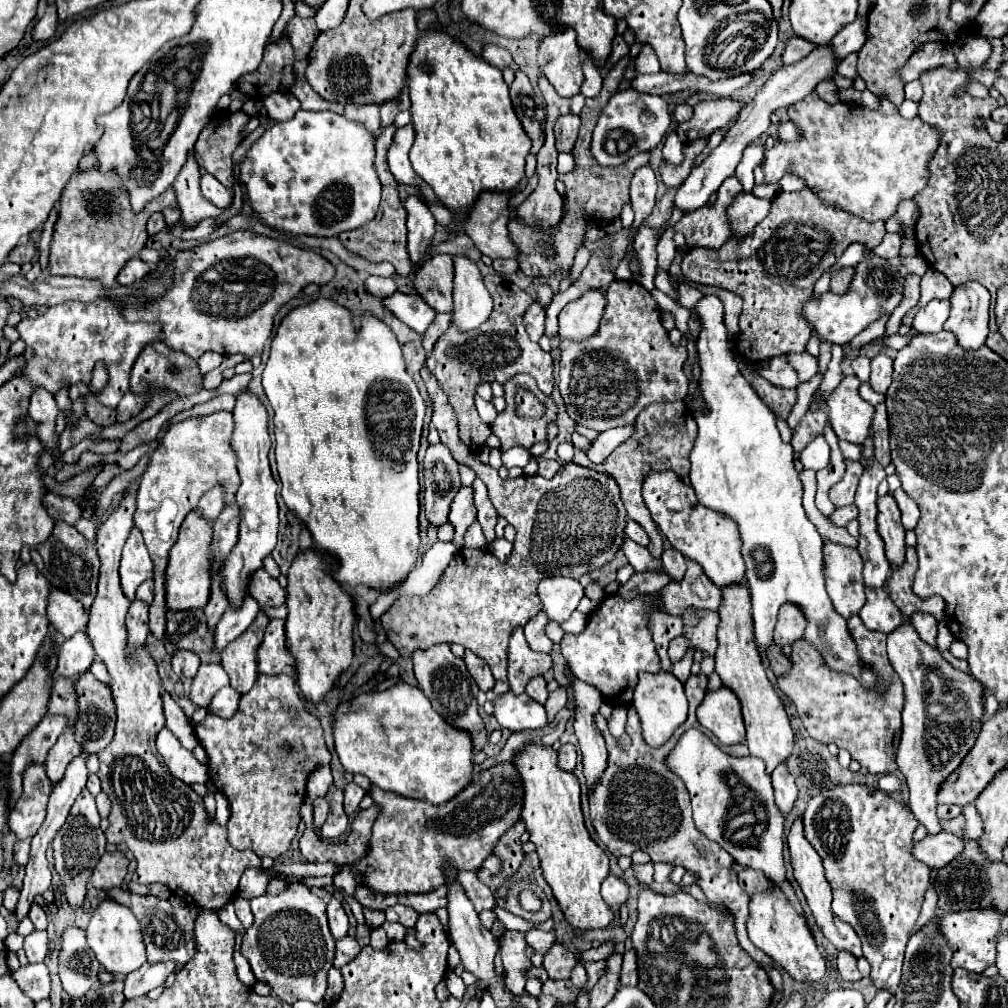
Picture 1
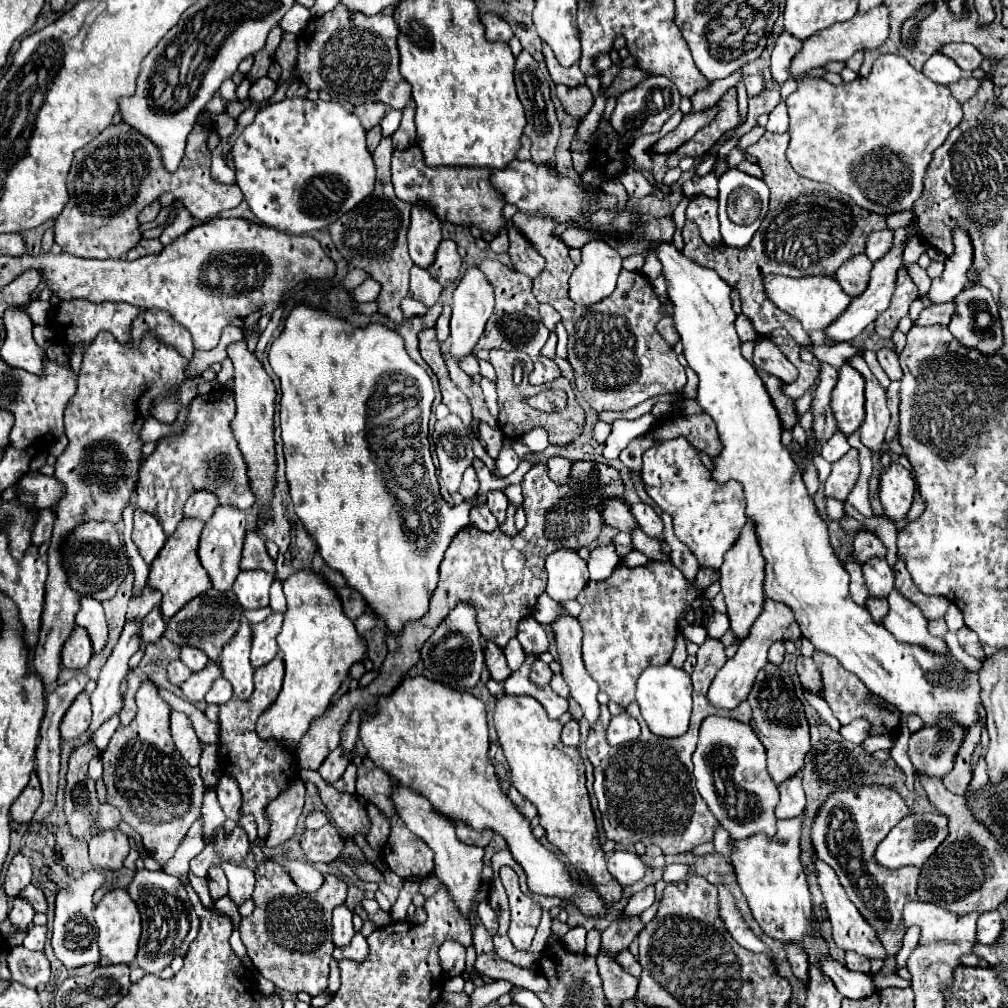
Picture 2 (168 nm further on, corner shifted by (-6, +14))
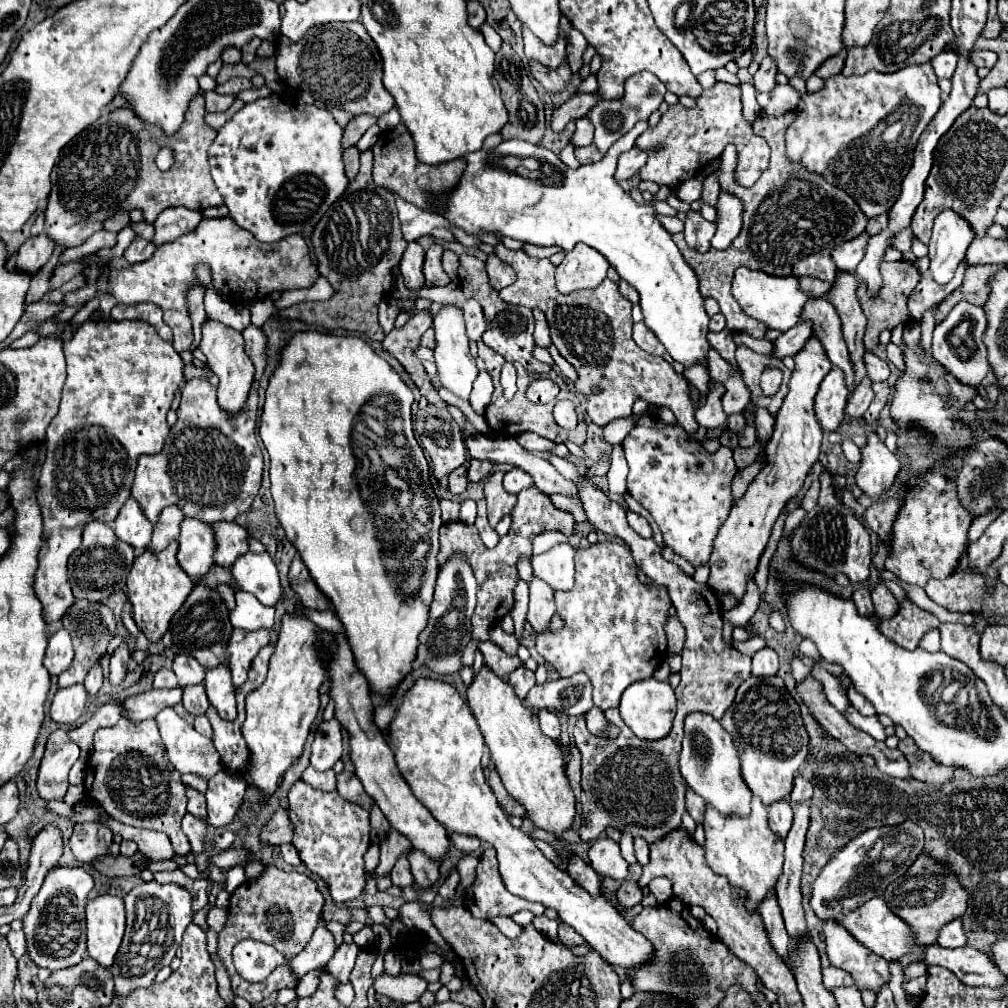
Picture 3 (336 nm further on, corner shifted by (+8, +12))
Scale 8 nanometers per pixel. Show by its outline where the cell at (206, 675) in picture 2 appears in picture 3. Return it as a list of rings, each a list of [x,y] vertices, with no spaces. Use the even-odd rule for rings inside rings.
[[[150,688],[122,702],[122,718],[130,722],[142,722],[154,718],[166,706],[176,706],[180,700],[182,700],[182,688],[172,688],[172,690]]]

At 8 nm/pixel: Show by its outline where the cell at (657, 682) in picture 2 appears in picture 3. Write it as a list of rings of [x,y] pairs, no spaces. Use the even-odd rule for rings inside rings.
[[[654,678],[634,682],[622,694],[620,716],[622,716],[624,724],[642,740],[660,740],[664,736],[668,736],[672,730],[674,712],[676,712],[676,698],[674,698],[674,690],[668,682],[658,682]]]

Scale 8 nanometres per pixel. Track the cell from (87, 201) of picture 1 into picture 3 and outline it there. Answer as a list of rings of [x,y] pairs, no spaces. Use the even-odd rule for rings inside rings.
[[[196,94],[188,104],[180,130],[168,136],[160,126],[140,122],[140,118],[136,118],[128,108],[102,112],[92,126],[72,138],[72,142],[68,142],[60,152],[52,170],[52,190],[46,206],[44,232],[62,248],[72,248],[102,230],[106,216],[114,216],[120,210],[128,212],[132,208],[144,212],[146,202],[162,202],[162,210],[184,206],[198,212],[210,206],[220,206],[222,198],[212,182],[208,166],[208,148],[216,138],[216,130],[206,126],[204,114],[204,96]],[[164,146],[172,146],[176,154],[174,166],[166,172],[162,172],[154,162],[158,150]]]

